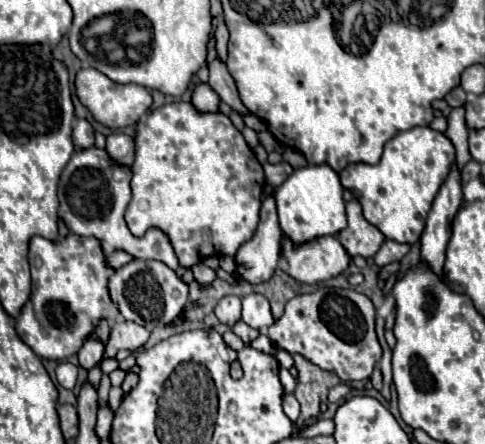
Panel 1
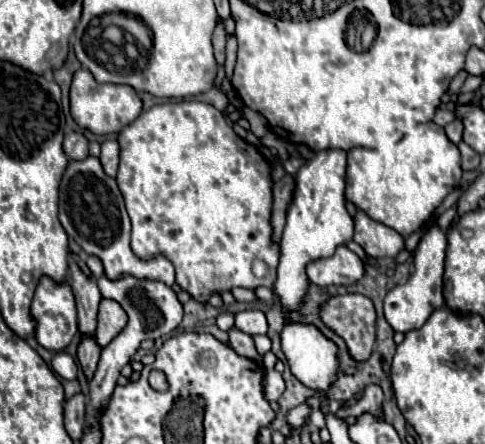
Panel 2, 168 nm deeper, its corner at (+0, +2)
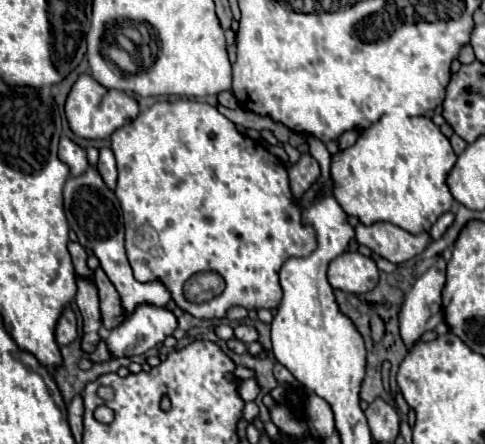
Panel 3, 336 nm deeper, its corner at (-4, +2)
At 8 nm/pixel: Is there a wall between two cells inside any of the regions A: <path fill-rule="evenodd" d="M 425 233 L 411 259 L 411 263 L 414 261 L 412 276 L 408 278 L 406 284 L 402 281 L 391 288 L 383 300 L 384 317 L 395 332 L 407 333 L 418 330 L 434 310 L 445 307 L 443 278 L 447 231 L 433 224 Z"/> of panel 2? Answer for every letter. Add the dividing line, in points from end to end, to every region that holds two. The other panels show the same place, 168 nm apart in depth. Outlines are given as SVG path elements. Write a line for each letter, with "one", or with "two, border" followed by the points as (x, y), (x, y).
A: one

